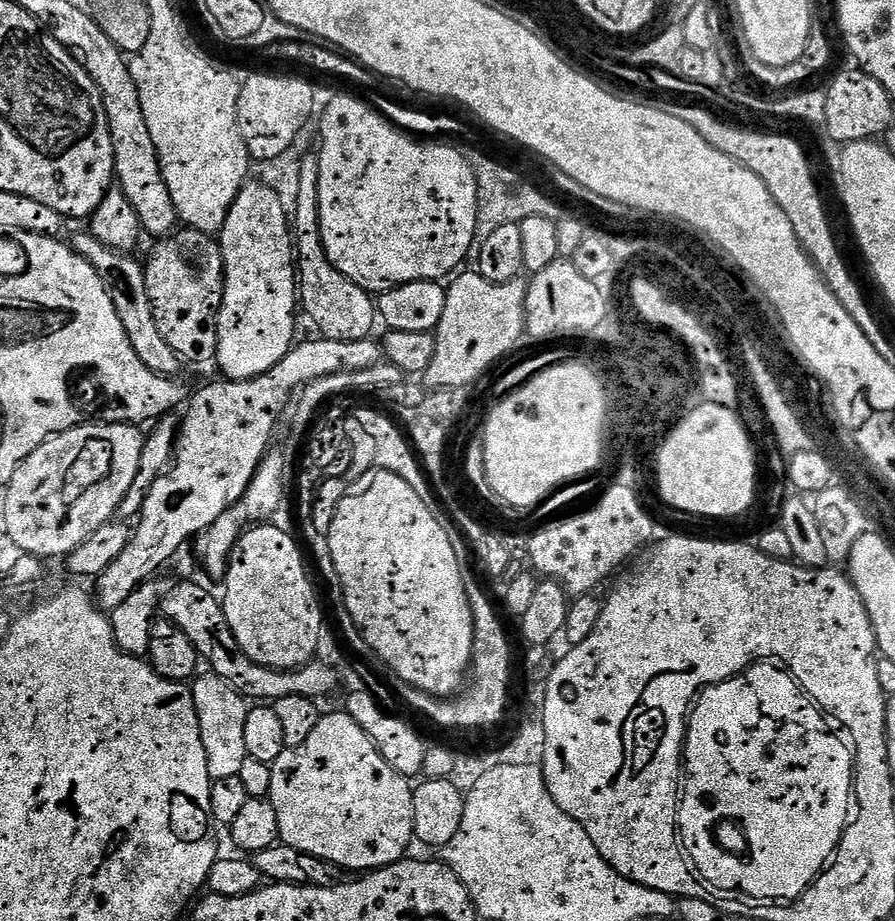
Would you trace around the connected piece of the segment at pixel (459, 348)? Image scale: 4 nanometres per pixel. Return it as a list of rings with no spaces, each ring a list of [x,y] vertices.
[[[479,271],[463,272],[451,281],[452,285],[447,285],[446,310],[442,310],[442,318],[434,333],[434,358],[426,373],[427,383],[433,388],[472,386],[491,364],[499,365],[526,332],[524,303],[528,286],[523,279],[491,284]]]

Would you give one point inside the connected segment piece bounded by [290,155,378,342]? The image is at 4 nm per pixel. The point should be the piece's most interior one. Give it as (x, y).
(343, 312)

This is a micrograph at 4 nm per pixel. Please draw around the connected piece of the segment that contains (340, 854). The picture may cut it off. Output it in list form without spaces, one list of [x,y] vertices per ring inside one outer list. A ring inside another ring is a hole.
[[[347,711],[321,715],[310,738],[297,748],[285,748],[272,763],[270,790],[266,799],[278,814],[279,843],[299,852],[322,858],[337,869],[353,868],[353,873],[367,874],[377,868],[388,868],[405,859],[408,843],[413,843],[413,785],[409,777],[398,774],[374,746],[370,734],[348,716]]]

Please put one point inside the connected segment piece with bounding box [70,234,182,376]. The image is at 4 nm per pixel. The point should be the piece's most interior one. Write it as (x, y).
(124, 277)

